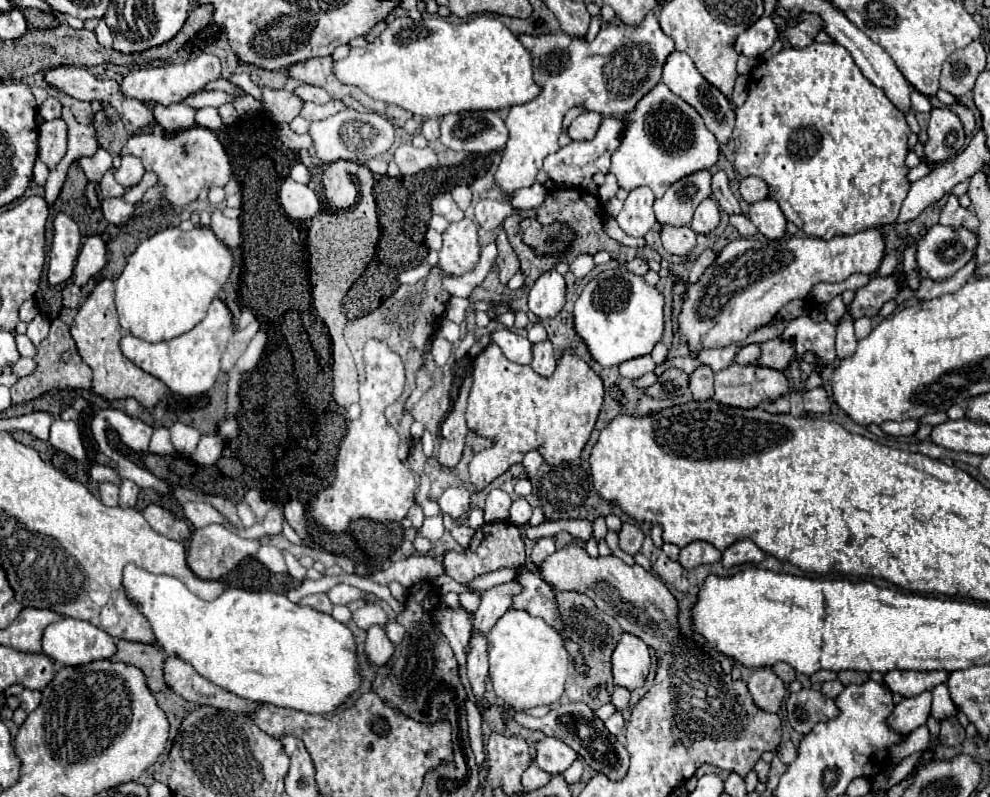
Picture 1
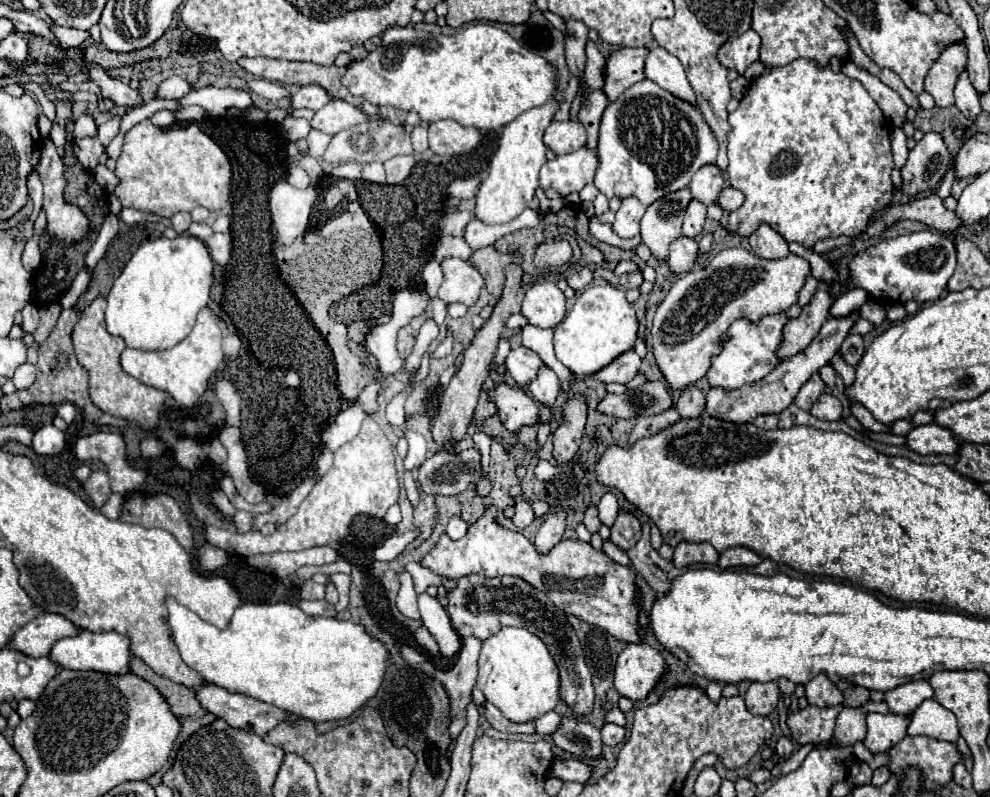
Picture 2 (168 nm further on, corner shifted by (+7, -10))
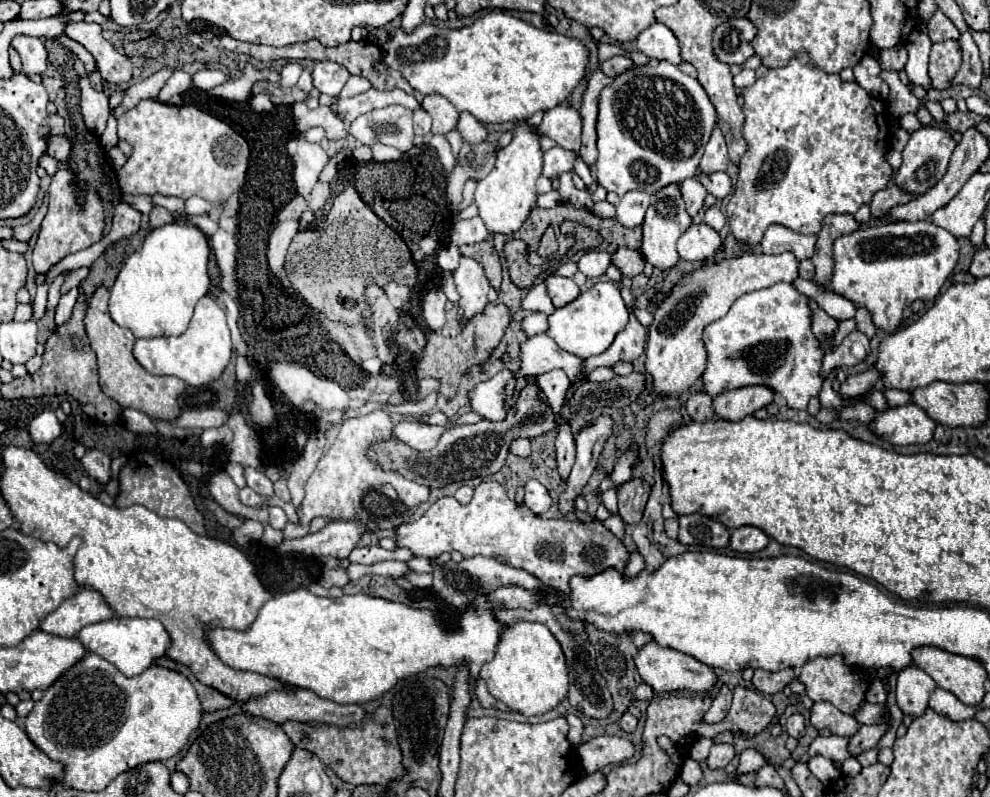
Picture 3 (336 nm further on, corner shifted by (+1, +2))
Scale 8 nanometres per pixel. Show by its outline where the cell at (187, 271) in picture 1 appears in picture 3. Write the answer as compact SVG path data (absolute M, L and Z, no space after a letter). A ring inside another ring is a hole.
M166 224L152 230L144 244L126 260L110 289L108 303L112 320L132 330L136 338L180 336L186 332L196 302L210 288L210 246L206 236L192 224Z

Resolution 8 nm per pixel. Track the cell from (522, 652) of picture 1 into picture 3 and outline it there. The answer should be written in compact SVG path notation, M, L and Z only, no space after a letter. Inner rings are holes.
M516 622L506 628L494 660L482 666L480 678L484 678L494 698L502 700L508 708L524 716L540 716L556 708L568 694L564 652L552 632L544 624L534 622Z

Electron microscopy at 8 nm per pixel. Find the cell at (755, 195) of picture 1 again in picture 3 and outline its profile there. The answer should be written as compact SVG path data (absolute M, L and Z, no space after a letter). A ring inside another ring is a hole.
M698 172L696 180L708 190L708 194L716 196L718 200L722 200L724 196L728 196L730 190L732 190L732 184L730 184L730 178L728 178L726 172L712 172L712 174Z

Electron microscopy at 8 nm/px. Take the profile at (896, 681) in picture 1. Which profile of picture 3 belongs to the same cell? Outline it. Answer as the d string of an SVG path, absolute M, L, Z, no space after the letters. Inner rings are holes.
M908 666L900 670L896 682L896 704L912 718L918 718L928 708L928 696L936 690L936 682L920 668Z

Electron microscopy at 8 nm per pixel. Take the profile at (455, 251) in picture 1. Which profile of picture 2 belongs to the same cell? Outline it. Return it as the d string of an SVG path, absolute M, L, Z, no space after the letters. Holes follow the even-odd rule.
M444 258L440 266L444 282L438 290L438 298L444 302L462 302L472 306L478 300L480 288L484 286L484 278L476 266L460 258Z

